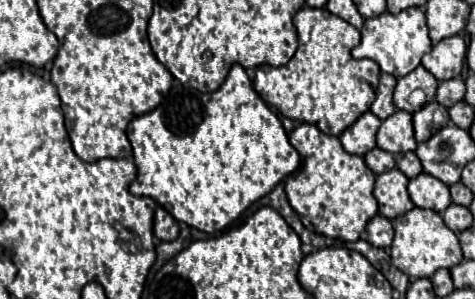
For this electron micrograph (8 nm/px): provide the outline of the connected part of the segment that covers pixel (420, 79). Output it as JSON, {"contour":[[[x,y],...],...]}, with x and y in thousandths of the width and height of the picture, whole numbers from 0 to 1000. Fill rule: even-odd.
{"contour":[[[880,221],[863,247],[838,261],[834,301],[829,301],[829,348],[834,348],[836,365],[867,375],[867,355],[859,348],[859,321],[876,294],[888,294],[897,308],[899,341],[909,341],[914,321],[918,321],[922,268],[897,227],[888,227],[888,221]]]}

